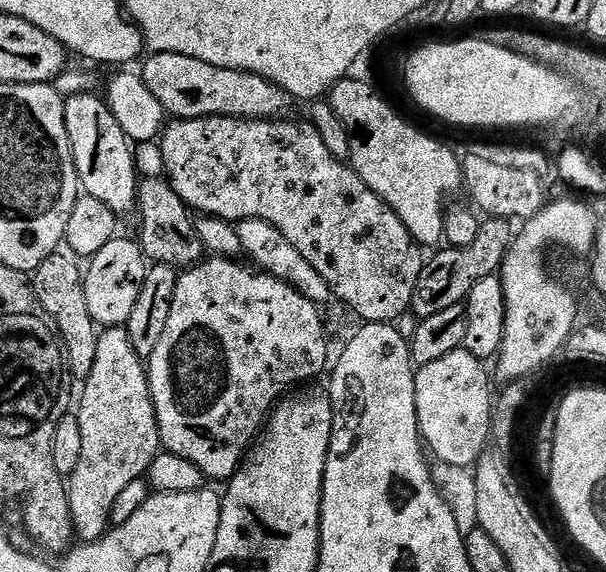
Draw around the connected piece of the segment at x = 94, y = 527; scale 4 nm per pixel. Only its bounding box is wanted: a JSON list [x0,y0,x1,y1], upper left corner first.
[67,327,161,542]

